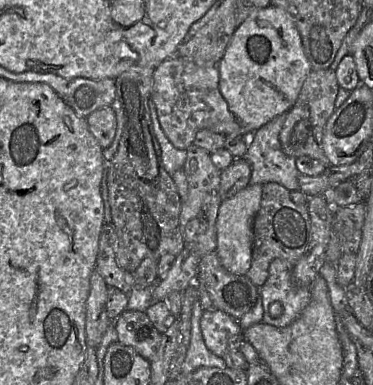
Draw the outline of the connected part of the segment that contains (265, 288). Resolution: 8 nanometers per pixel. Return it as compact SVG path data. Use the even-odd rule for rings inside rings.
M291 270L279 275L269 275L266 282L259 287L259 298L255 305L238 322L243 330L261 322L274 327L286 327L301 315L310 301L310 286L295 285ZM274 302L280 302L284 307L280 317L273 317L270 313Z

